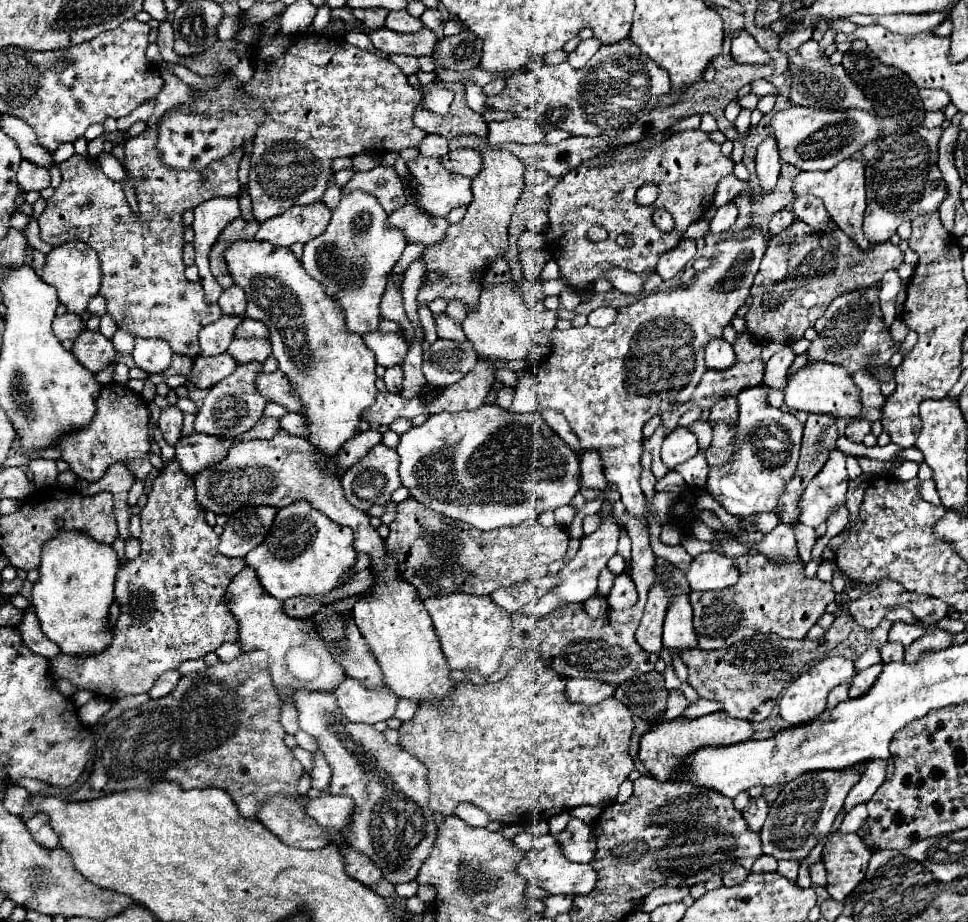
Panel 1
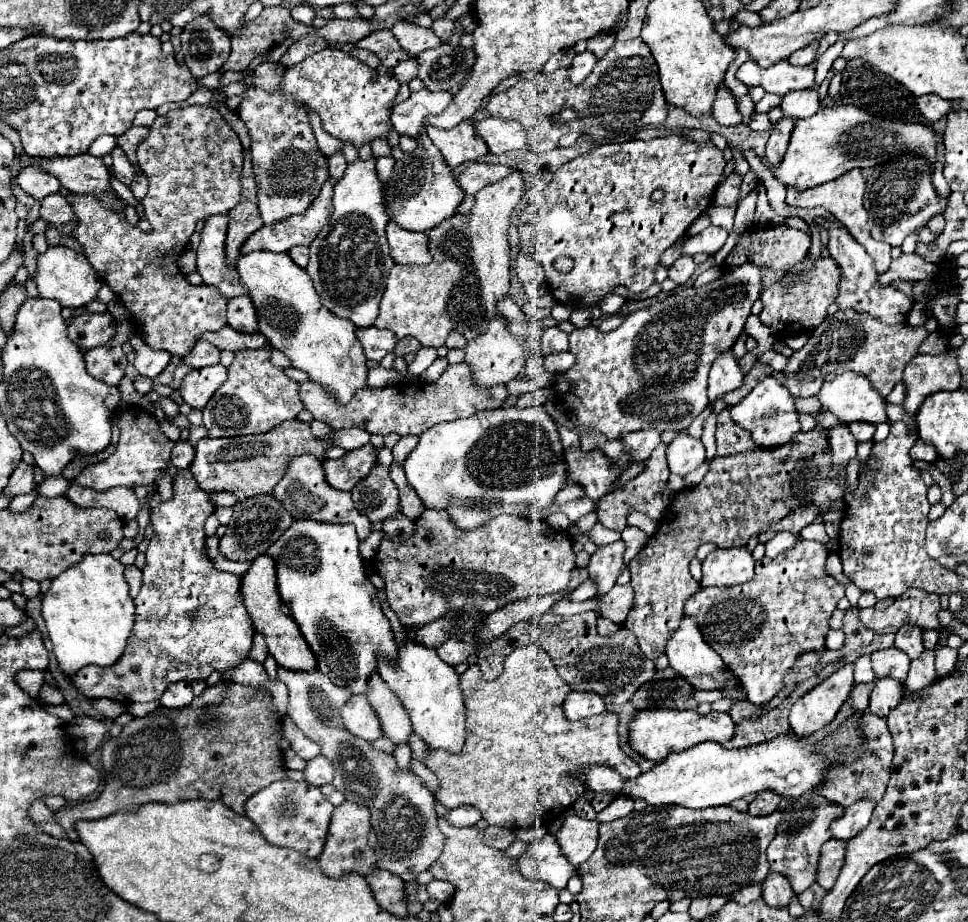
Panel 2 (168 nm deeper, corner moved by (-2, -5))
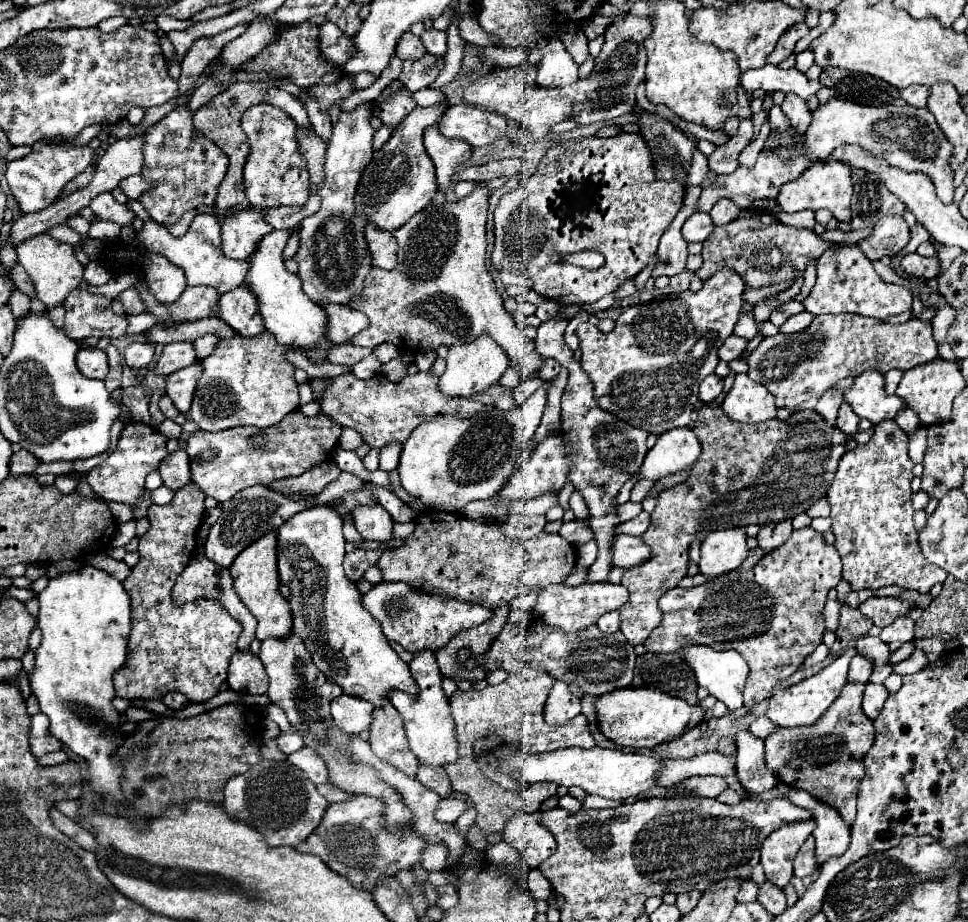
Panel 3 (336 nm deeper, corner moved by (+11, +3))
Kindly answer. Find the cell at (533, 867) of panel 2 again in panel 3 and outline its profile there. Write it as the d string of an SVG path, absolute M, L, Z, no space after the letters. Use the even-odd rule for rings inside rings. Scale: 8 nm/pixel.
M518 813L504 827L504 841L516 849L528 867L538 867L556 851L556 839L538 821L538 813Z

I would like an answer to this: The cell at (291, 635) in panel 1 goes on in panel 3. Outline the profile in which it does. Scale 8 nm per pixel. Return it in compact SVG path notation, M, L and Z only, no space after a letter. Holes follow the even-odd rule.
M268 533L258 543L252 543L234 559L230 565L230 575L234 579L234 589L240 597L240 601L250 609L250 613L258 619L258 629L256 629L256 639L286 639L292 635L292 613L290 605L284 597L280 597L278 587L278 569L276 569L276 533Z

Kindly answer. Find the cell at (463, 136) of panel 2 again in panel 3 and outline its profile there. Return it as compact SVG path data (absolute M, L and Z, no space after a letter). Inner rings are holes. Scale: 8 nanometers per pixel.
M428 127L424 131L424 147L430 155L430 159L436 165L436 177L438 177L438 189L446 191L452 183L454 173L468 163L472 155L470 143L462 143L460 139L446 139L438 127Z

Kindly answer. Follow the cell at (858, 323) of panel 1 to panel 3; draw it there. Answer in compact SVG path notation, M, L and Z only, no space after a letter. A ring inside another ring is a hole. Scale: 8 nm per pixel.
M818 315L814 317L812 325L800 333L784 335L778 333L774 337L764 337L764 341L752 351L752 355L746 359L750 365L748 375L750 379L762 383L774 397L776 397L776 407L788 407L796 409L800 403L812 399L812 397L822 397L824 391L834 387L838 381L846 377L856 377L866 369L876 369L882 375L890 369L912 369L922 363L930 363L938 355L938 345L932 337L932 327L926 321L920 319L910 319L900 325L892 325L886 321L876 321L870 317L862 315Z

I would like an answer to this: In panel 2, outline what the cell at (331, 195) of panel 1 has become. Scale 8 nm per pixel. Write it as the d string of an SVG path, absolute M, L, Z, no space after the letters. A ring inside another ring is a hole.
M343 151L333 153L333 155L329 157L329 175L337 181L337 179L343 175L343 171L345 171L345 169L347 169L347 161L345 161Z

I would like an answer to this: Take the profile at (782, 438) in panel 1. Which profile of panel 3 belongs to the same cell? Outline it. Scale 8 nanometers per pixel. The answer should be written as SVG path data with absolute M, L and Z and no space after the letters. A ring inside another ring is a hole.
M738 373L732 389L726 393L722 409L726 415L740 423L762 423L776 417L774 395L762 387L762 383L754 383L746 373Z

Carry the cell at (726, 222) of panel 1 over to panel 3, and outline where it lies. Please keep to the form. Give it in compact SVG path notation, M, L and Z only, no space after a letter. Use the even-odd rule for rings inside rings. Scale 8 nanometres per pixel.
M694 213L682 225L682 237L686 241L706 241L714 231L714 223L708 213Z

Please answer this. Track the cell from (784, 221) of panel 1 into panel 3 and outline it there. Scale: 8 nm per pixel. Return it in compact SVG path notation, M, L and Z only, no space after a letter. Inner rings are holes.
M744 209L728 225L714 229L712 237L704 241L704 263L698 269L698 277L704 281L722 267L738 271L748 287L762 287L780 281L792 281L796 273L806 269L806 263L818 259L830 243L822 241L814 231L798 229L780 223L774 215L760 209Z

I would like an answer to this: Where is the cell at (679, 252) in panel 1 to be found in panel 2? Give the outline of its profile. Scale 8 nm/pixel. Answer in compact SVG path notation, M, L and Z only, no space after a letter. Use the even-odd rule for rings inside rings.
M683 255L683 257L679 257L675 263L673 263L673 267L669 269L669 279L673 279L675 283L679 283L679 285L685 285L691 277L693 277L693 273L695 273L695 261L693 261L693 257L691 255Z

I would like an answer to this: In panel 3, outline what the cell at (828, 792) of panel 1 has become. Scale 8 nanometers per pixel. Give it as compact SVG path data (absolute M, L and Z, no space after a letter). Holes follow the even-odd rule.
M794 821L788 825L782 825L774 833L766 837L762 843L762 855L760 855L760 865L764 867L766 879L770 879L774 885L784 889L794 871L792 871L792 861L806 841L806 837L814 831L816 823L810 821Z

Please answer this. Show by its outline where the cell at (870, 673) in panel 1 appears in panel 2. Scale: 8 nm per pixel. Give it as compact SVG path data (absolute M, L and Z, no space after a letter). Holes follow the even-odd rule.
M877 679L869 701L869 711L879 717L887 717L899 705L901 699L903 699L901 683L897 683L895 679Z

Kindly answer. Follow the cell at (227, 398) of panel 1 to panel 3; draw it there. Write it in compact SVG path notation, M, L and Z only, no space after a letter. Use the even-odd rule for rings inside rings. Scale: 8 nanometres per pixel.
M268 331L254 339L246 339L242 335L234 339L222 339L214 349L214 353L202 359L204 373L198 379L194 401L190 407L190 417L198 423L202 431L224 431L238 425L270 427L282 421L286 413L298 409L298 383L294 381L294 367L284 361L286 349L288 347L278 345L274 335L270 335Z

